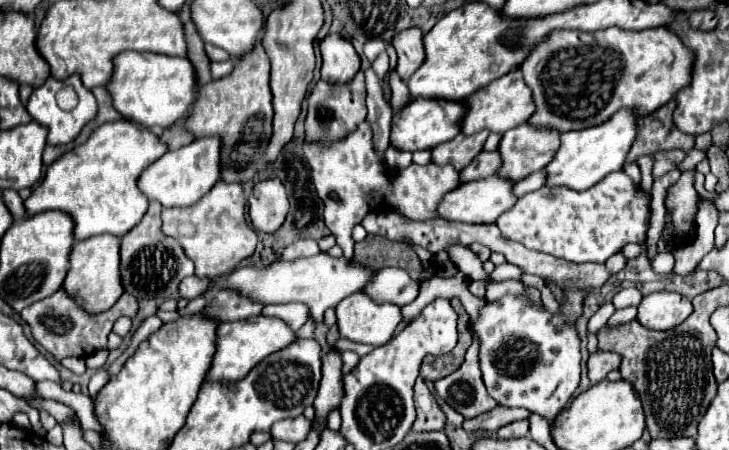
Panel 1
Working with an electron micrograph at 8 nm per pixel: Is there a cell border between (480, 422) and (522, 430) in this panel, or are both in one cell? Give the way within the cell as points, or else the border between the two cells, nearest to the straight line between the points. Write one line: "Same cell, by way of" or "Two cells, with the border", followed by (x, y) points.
Two cells, with the border (494, 435), (500, 428), (502, 428), (502, 426), (506, 426), (506, 424), (511, 424), (512, 422), (517, 422), (518, 420), (528, 419)

